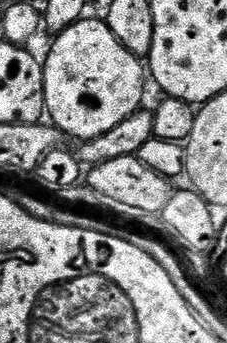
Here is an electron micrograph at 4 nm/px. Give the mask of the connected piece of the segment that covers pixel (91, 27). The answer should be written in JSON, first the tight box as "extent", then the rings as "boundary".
{"extent":[43,20,145,143],"boundary":[[[106,20],[78,21],[73,23],[73,27],[58,34],[54,40],[43,61],[43,104],[50,124],[60,134],[68,133],[69,136],[76,137],[76,142],[79,143],[97,139],[97,135],[105,135],[105,131],[117,127],[121,119],[129,119],[129,115],[140,112],[142,105],[139,104],[143,101],[143,77],[145,81],[144,62],[125,51],[121,43],[117,43],[117,35],[109,31]]]}

